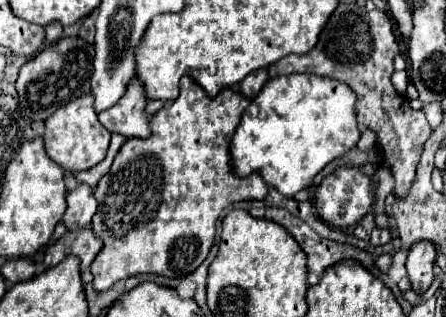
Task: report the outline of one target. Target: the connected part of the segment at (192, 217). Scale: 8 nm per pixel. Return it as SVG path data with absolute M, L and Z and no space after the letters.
M185 75L181 79L179 97L149 119L151 135L147 139L129 139L119 149L109 173L101 177L93 193L99 209L93 215L91 227L97 239L103 241L103 249L91 263L93 287L97 291L107 291L115 281L139 273L187 277L205 261L213 245L215 223L221 211L237 201L265 199L267 185L261 175L237 179L229 163L229 143L247 105L247 99L231 89L225 89L217 97L209 97L191 77Z

